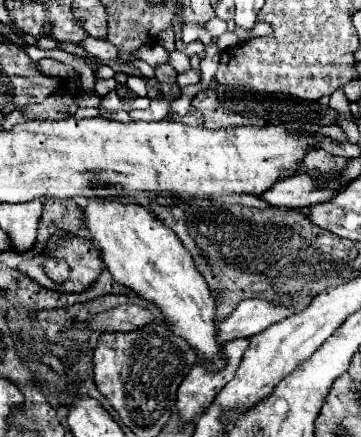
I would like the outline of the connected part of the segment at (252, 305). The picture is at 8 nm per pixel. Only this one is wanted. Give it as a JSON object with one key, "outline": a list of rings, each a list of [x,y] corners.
{"outline":[[[244,300],[230,314],[230,318],[218,322],[218,342],[226,344],[236,338],[252,338],[266,330],[270,324],[292,316],[292,308],[272,304],[268,300]]]}

